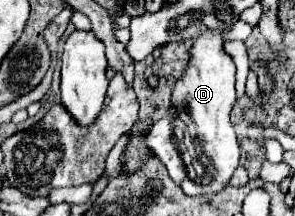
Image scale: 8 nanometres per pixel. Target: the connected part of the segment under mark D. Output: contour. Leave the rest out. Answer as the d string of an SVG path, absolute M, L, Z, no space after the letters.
M205 29L191 47L189 61L183 69L183 75L177 79L171 91L171 107L167 115L163 115L149 133L149 145L153 153L161 159L167 167L169 177L183 189L187 195L201 195L201 193L217 193L225 189L227 181L231 179L233 171L239 165L239 143L235 131L229 123L229 113L235 105L235 63L223 49L223 33L221 29Z

